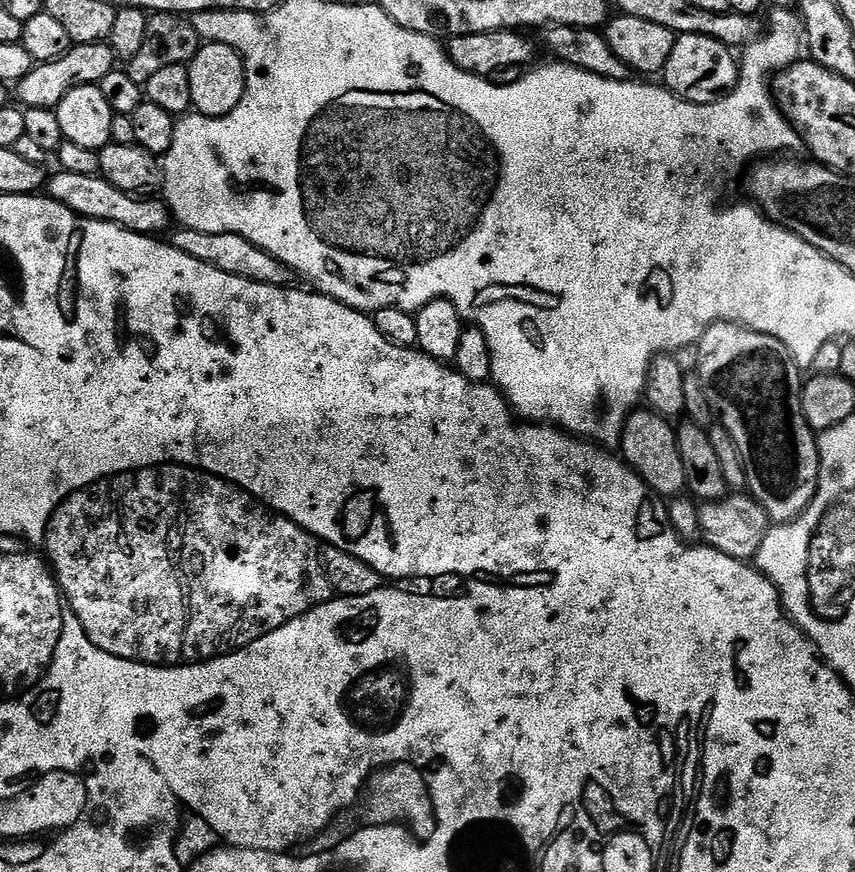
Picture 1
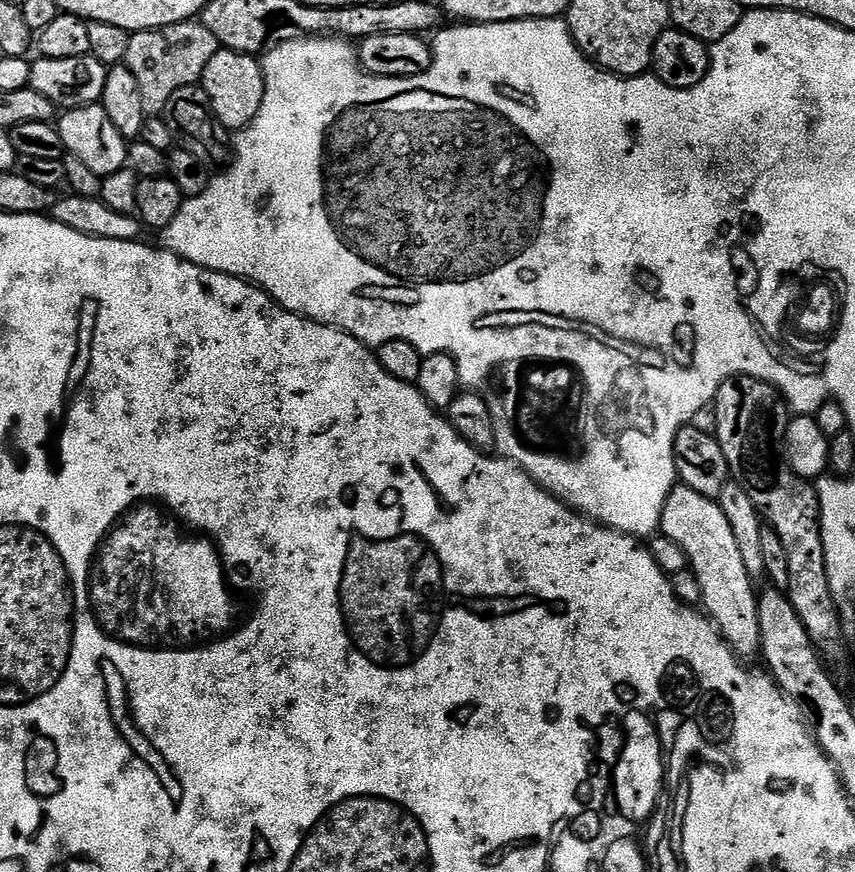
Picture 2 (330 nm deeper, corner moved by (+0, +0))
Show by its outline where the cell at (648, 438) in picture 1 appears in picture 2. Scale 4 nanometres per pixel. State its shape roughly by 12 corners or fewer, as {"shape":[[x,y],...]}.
{"shape":[[677,486],[659,531],[737,656],[760,650],[758,592],[719,503]]}

